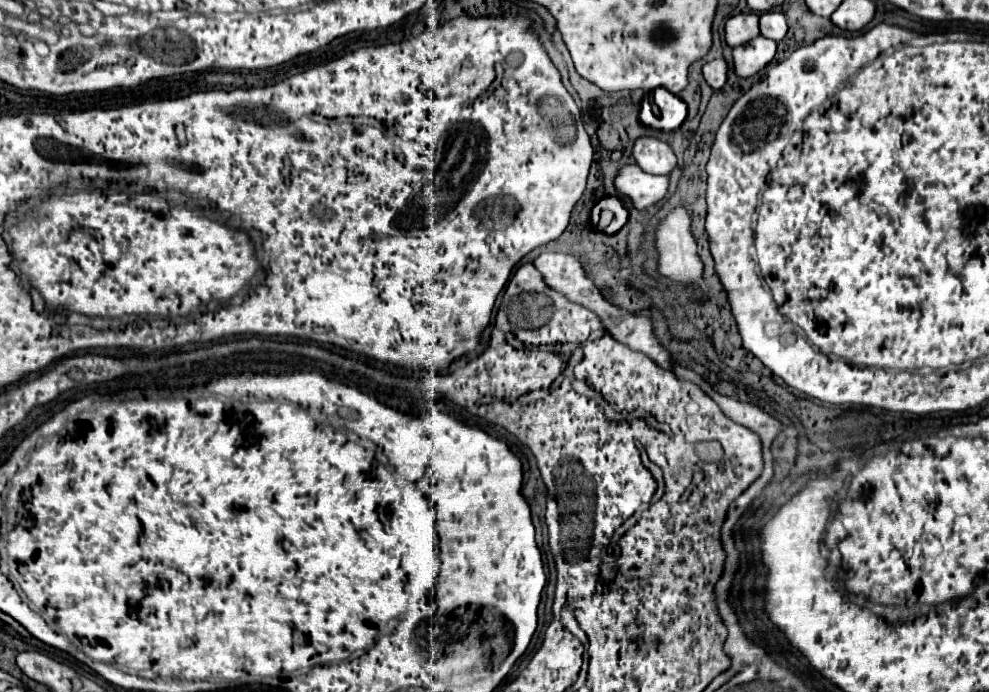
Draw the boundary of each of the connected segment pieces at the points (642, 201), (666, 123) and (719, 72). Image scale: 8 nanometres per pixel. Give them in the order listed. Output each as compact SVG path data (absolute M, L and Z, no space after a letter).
M636 164L622 166L616 176L616 188L624 196L628 196L638 210L646 210L648 206L660 202L668 192L668 176L654 176L642 172Z
M656 88L644 94L640 122L648 128L670 132L682 126L686 114L688 112L684 100L680 100L678 96L674 96L664 88Z
M718 58L718 60L712 60L712 62L706 62L704 64L704 80L714 88L722 88L728 80L728 64L724 58Z

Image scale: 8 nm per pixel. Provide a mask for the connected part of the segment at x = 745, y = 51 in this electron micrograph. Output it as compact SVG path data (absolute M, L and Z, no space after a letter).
M764 36L754 38L750 44L734 48L734 70L738 76L748 78L760 72L776 54L776 42Z

